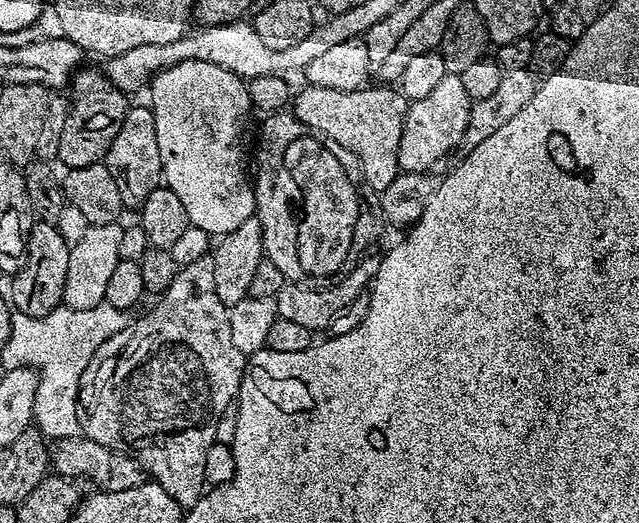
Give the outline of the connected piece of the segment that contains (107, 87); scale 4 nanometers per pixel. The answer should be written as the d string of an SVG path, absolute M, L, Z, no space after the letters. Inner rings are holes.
M100 71L84 72L80 73L81 77L78 75L72 81L73 104L71 100L63 126L55 136L57 156L69 170L100 164L104 161L107 150L111 146L111 138L119 134L119 126L123 126L125 112L131 106L130 101L125 101L128 100L126 93L113 87L113 84Z

